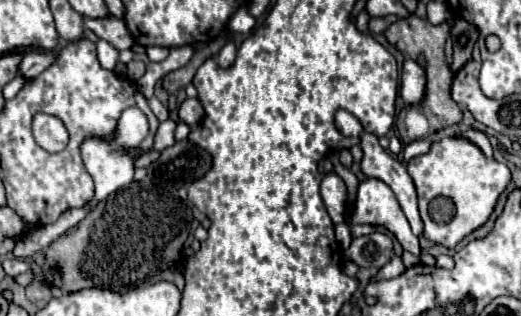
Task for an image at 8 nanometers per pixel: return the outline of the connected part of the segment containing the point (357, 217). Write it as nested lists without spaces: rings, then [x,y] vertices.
[[[364,179],[358,185],[356,201],[352,207],[350,223],[370,223],[382,225],[394,233],[404,251],[410,251],[420,257],[420,261],[428,266],[435,266],[436,259],[429,254],[422,254],[418,237],[410,231],[410,225],[394,197],[392,189],[378,179]]]

